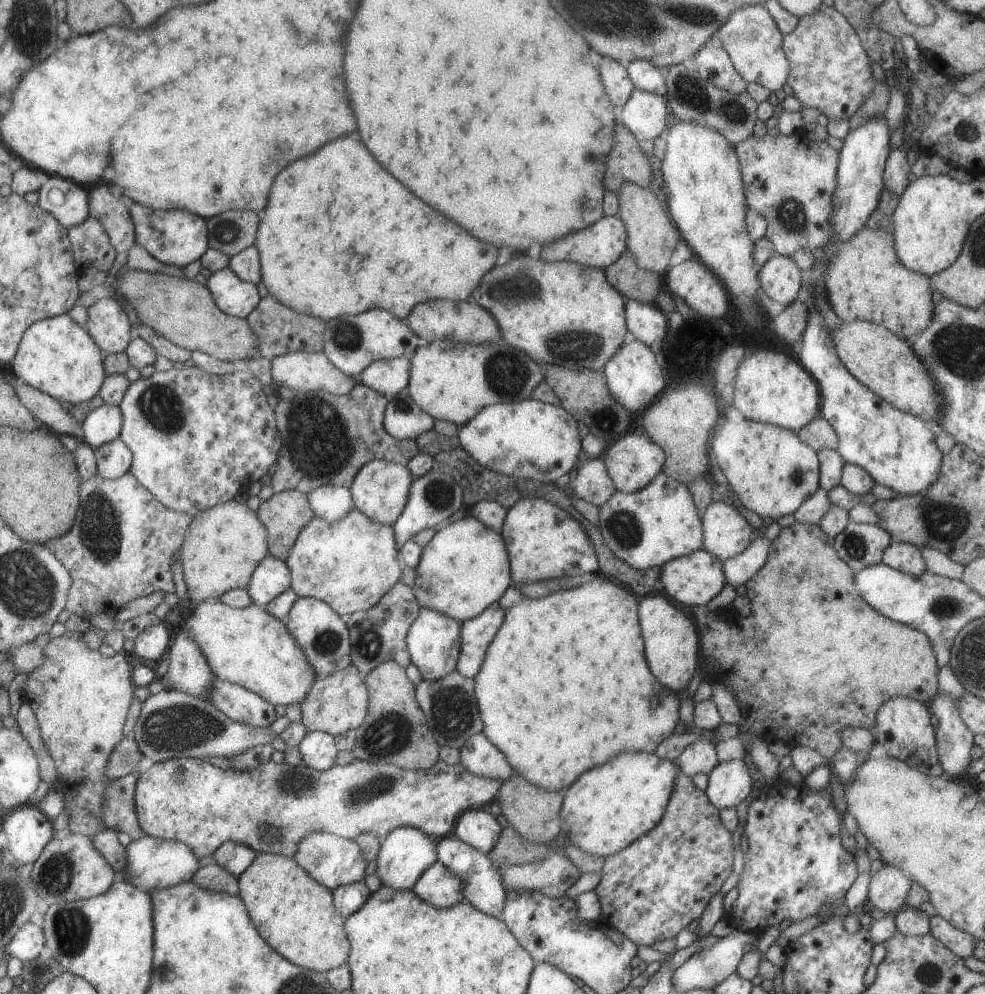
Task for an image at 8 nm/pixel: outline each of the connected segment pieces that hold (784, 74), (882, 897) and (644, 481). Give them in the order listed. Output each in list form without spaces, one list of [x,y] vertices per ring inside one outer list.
[[[765,6],[735,9],[716,34],[730,55],[734,68],[747,83],[755,82],[775,92],[787,82],[790,61],[782,46],[784,34]]]
[[[885,864],[882,870],[871,874],[868,906],[886,913],[900,910],[906,902],[912,883],[903,870]]]
[[[626,434],[624,438],[619,438],[607,445],[607,450],[603,456],[607,466],[608,474],[614,481],[618,491],[635,493],[642,490],[664,466],[665,452],[646,434]]]

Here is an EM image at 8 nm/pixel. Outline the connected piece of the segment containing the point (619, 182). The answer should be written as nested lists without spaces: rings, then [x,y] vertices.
[[[616,122],[611,151],[608,155],[604,182],[608,191],[618,194],[624,182],[631,182],[642,188],[654,188],[652,168],[648,155],[642,153],[638,139],[624,126]]]

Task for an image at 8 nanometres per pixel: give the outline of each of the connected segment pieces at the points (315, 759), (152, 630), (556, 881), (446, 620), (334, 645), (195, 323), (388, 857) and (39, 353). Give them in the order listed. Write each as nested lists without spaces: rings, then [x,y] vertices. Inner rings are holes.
[[[307,731],[307,734],[297,746],[303,764],[310,768],[325,771],[336,765],[335,736],[322,731]]]
[[[158,623],[142,630],[134,638],[134,642],[133,651],[136,656],[160,663],[170,646],[170,632],[168,632],[166,624]]]
[[[552,845],[549,846],[549,855],[542,862],[528,863],[525,865],[498,865],[494,862],[494,866],[496,866],[500,873],[503,885],[508,893],[535,890],[553,899],[564,896],[566,890],[568,890],[582,874],[578,870],[578,867],[567,856],[561,855]]]
[[[421,607],[418,618],[409,628],[406,640],[411,662],[421,672],[423,680],[440,680],[457,670],[457,660],[461,651],[461,622],[435,610]]]
[[[298,597],[285,621],[290,634],[311,662],[316,676],[331,675],[352,664],[351,636],[346,619],[336,614],[327,602],[312,597]]]
[[[128,269],[122,276],[114,277],[112,286],[125,297],[125,302],[135,310],[138,320],[148,325],[159,335],[189,351],[202,351],[214,358],[232,363],[234,360],[249,360],[257,356],[257,335],[244,318],[228,316],[222,312],[206,285],[186,277],[175,277],[164,273],[154,273],[139,269]]]
[[[398,827],[391,830],[388,836],[381,839],[381,847],[377,854],[378,878],[384,886],[396,890],[411,890],[418,882],[420,875],[438,861],[436,848],[436,840],[414,827]]]
[[[64,313],[31,324],[10,363],[13,373],[22,381],[60,402],[75,405],[99,394],[107,377],[103,357],[104,352],[90,333]]]

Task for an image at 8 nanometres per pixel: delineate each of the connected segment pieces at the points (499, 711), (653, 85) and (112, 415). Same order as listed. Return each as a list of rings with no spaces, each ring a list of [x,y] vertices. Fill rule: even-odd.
[[[598,573],[582,586],[561,590],[551,595],[529,599],[524,597],[520,604],[507,609],[504,622],[488,647],[480,672],[475,676],[475,697],[483,720],[483,733],[505,755],[514,773],[523,776],[528,782],[546,792],[564,792],[576,779],[590,770],[592,766],[603,765],[608,759],[624,751],[654,753],[656,747],[666,740],[680,720],[680,695],[664,688],[658,679],[648,670],[644,658],[645,640],[640,634],[638,614],[639,596],[635,595],[620,582]],[[648,700],[658,700],[659,708],[648,710]]]
[[[641,60],[632,61],[626,66],[626,70],[636,89],[664,97],[667,84],[664,77],[664,69],[654,66],[651,62]]]
[[[103,403],[88,413],[81,426],[83,440],[91,447],[97,449],[120,436],[123,425],[123,416],[119,406]]]

